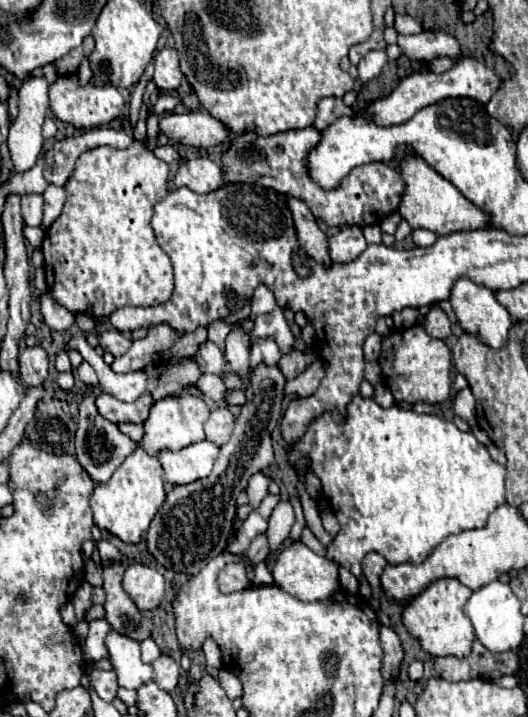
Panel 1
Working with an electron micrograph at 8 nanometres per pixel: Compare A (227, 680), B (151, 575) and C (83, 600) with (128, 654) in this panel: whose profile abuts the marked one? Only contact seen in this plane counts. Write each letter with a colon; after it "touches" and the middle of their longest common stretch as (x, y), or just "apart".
A: apart
B: apart
C: apart

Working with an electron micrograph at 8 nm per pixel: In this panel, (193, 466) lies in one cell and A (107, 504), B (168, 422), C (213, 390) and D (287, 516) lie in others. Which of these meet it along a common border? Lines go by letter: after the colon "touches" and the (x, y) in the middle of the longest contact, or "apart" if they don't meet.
A: touches (162, 469)
B: touches (180, 448)
C: apart
D: apart

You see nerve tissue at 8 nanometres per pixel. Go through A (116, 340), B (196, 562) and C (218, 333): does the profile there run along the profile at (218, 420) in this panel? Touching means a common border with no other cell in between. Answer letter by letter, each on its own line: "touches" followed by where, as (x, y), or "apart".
A: apart
B: touches (231, 432)
C: apart

